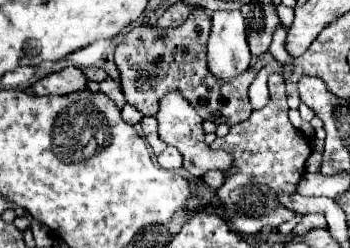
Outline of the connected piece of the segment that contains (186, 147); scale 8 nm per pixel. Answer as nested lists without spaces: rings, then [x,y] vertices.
[[[181,91],[165,93],[165,97],[159,103],[159,111],[155,117],[159,121],[159,137],[167,145],[173,145],[179,149],[179,153],[183,155],[183,167],[193,177],[201,177],[209,169],[219,169],[219,171],[231,169],[231,155],[227,155],[225,151],[213,151],[213,149],[209,149],[207,143],[203,143],[203,135],[205,135],[203,127],[201,127],[203,121],[197,115],[195,107],[181,95]]]

